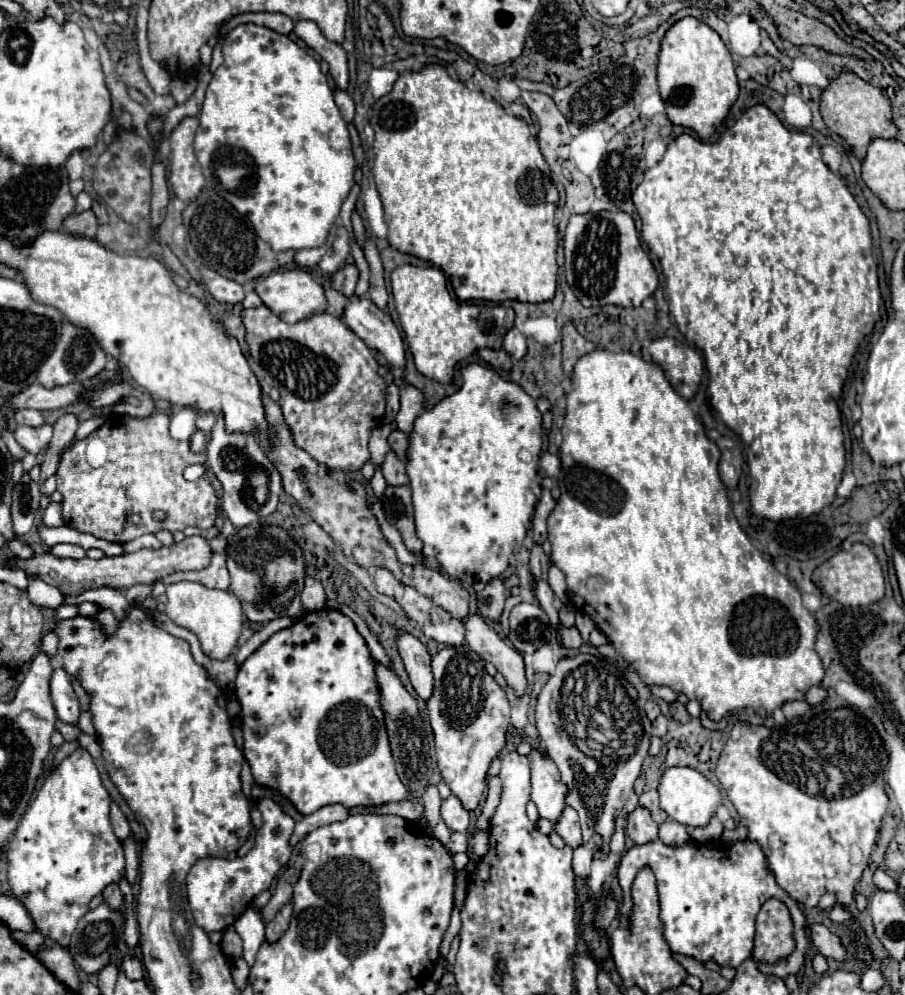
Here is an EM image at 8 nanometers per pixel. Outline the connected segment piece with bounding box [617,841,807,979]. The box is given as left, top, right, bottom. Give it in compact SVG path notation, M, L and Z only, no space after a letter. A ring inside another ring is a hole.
M661 841L649 845L633 845L623 853L617 869L619 885L623 889L621 913L629 915L631 901L631 883L641 867L653 867L657 877L659 901L661 901L661 919L665 923L665 939L673 953L683 953L695 957L697 961L717 961L719 965L737 967L753 955L753 937L755 937L755 915L761 909L761 903L767 899L779 899L789 907L795 933L795 951L777 963L759 963L761 973L787 977L795 975L807 951L805 935L805 917L797 905L775 881L775 877L765 867L765 855L761 847L753 841L737 843L729 849L715 851L703 849L699 843L689 843L683 847L669 847ZM657 861L657 863L655 863Z

